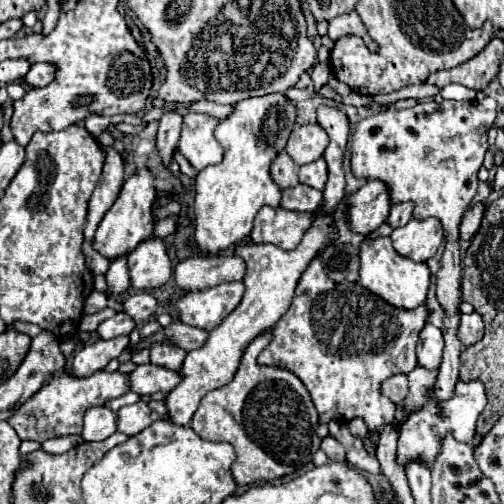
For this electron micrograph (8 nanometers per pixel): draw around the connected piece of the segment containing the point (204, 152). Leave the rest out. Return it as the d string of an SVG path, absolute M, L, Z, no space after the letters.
M187 114L183 120L179 152L197 170L203 170L211 164L219 164L223 158L221 146L213 136L217 124L219 120L207 114Z

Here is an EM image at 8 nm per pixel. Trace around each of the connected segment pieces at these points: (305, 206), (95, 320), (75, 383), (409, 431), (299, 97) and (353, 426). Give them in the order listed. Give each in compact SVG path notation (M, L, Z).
M297 184L293 188L283 190L281 206L297 212L315 212L323 200L323 192L307 186L307 184Z
M103 308L103 310L95 312L95 314L83 314L81 320L79 320L77 330L81 330L81 332L93 332L103 320L107 320L107 318L113 316L113 314L115 314L113 308Z
M95 372L87 378L75 378L69 374L57 374L49 378L43 388L39 388L9 420L9 424L17 430L21 440L37 440L45 442L49 438L69 436L69 434L81 434L83 430L83 416L87 408L103 406L105 402L123 396L129 392L129 374L123 372Z
M457 380L455 384L455 392L453 398L439 402L435 400L435 392L429 390L427 394L427 402L417 410L411 412L401 424L399 424L399 440L397 440L397 462L401 466L407 466L411 460L419 460L423 462L427 468L433 468L433 462L437 458L437 454L441 452L441 442L447 434L451 434L455 440L465 442L469 446L477 444L477 418L483 412L487 404L487 394L485 394L485 386L481 380Z
M295 87L287 90L285 94L289 98L289 100L291 100L291 102L299 102L308 98L318 96L315 90L313 92L310 92L308 90L301 90Z
M361 418L349 420L349 422L347 422L347 428L349 428L349 432L351 432L353 436L357 436L357 438L365 438L365 434L367 434L367 424L365 424Z

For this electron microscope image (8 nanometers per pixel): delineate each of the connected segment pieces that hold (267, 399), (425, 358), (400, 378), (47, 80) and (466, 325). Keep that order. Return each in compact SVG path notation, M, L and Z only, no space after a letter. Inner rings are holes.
M265 332L249 344L235 378L227 386L209 392L191 420L191 428L203 440L229 442L235 448L237 458L231 472L239 486L293 474L297 464L311 462L321 444L321 438L315 434L317 410L303 382L289 370L257 364L257 356L269 340L271 334Z
M425 324L417 342L417 360L421 366L437 370L443 354L443 332L433 324Z
M397 374L397 376L387 378L387 380L381 384L381 392L383 392L383 396L387 396L389 400L393 400L395 404L401 404L409 392L407 376L405 376L405 374Z
M37 62L37 64L33 64L31 66L31 70L27 72L27 76L25 76L25 82L29 84L29 86L35 86L35 88L39 88L39 86L47 86L47 84L51 84L53 80L55 80L55 64L51 64L51 62Z
M477 312L461 314L457 336L463 346L471 346L471 344L479 342L483 336L483 318Z

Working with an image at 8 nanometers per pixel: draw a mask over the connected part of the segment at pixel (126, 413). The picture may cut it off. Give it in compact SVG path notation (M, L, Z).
M137 402L131 406L119 408L117 416L119 416L117 430L127 436L135 436L137 432L141 432L143 428L147 428L149 424L153 424L159 418L159 414L155 410L151 410L145 402Z

